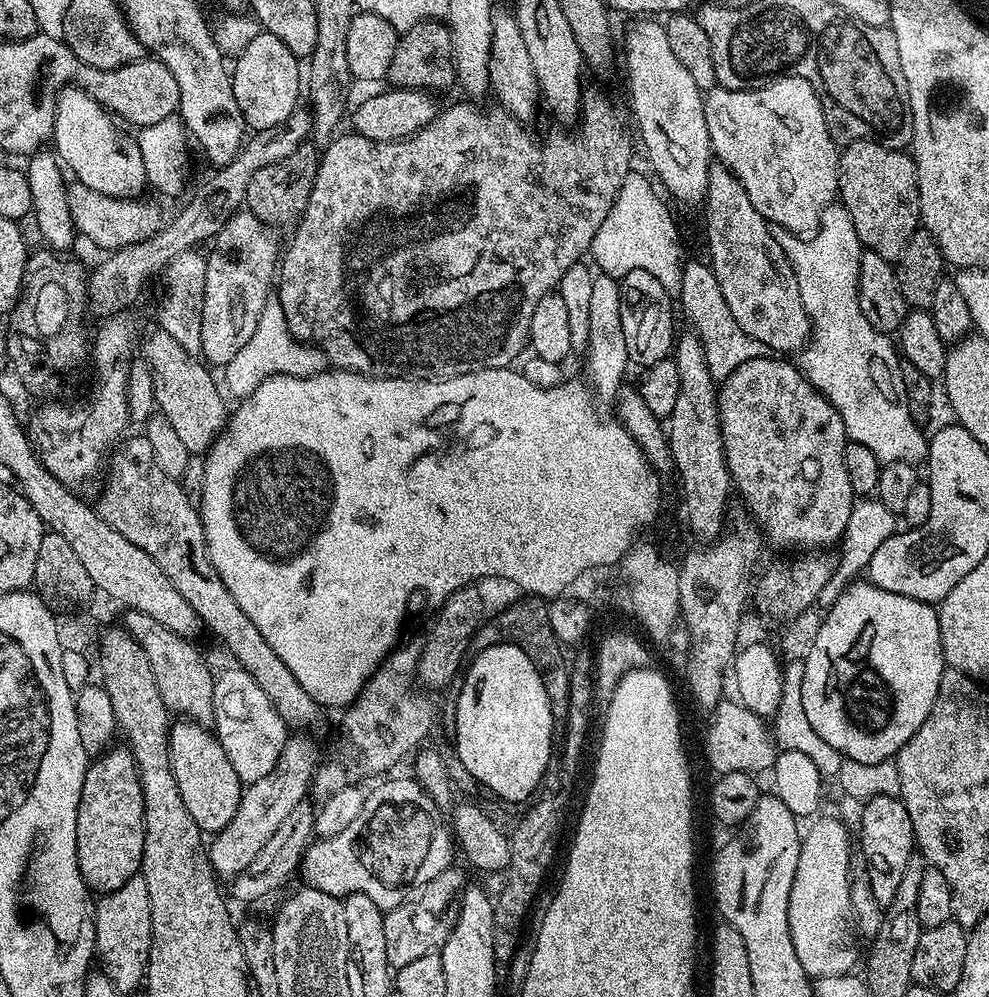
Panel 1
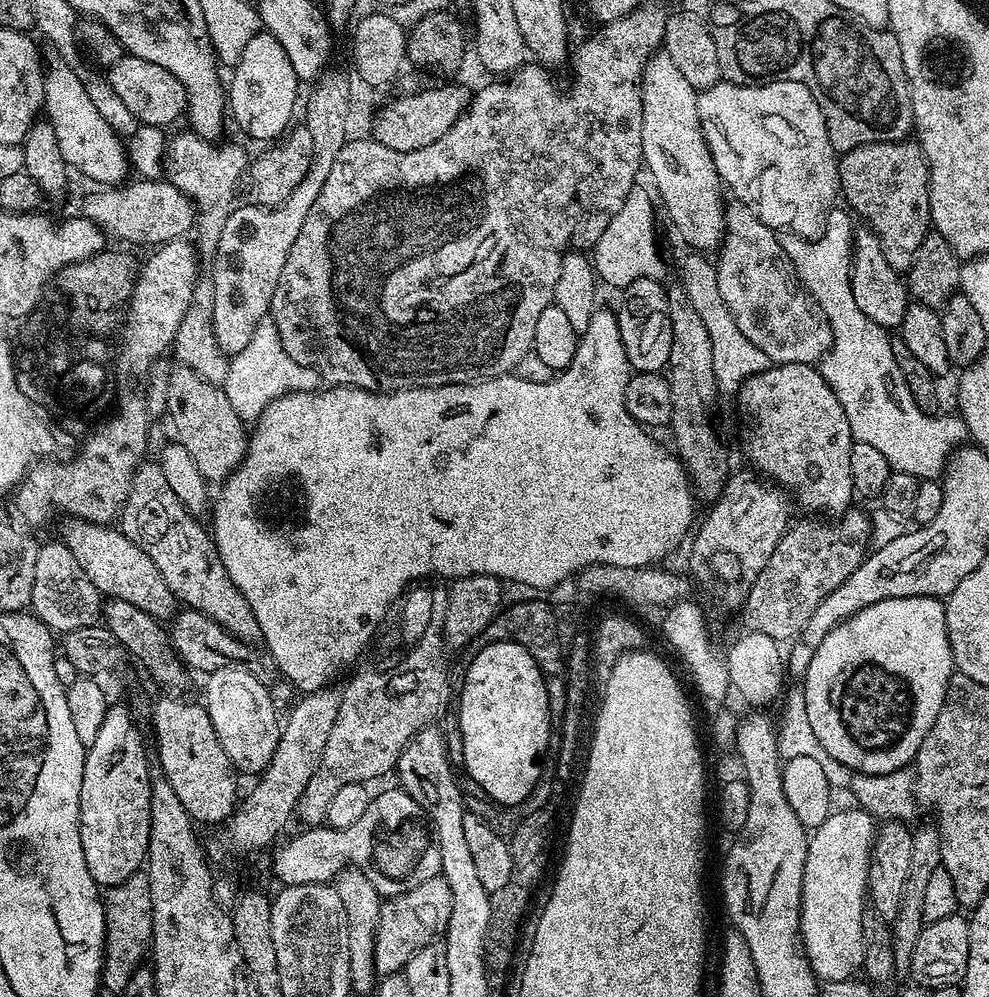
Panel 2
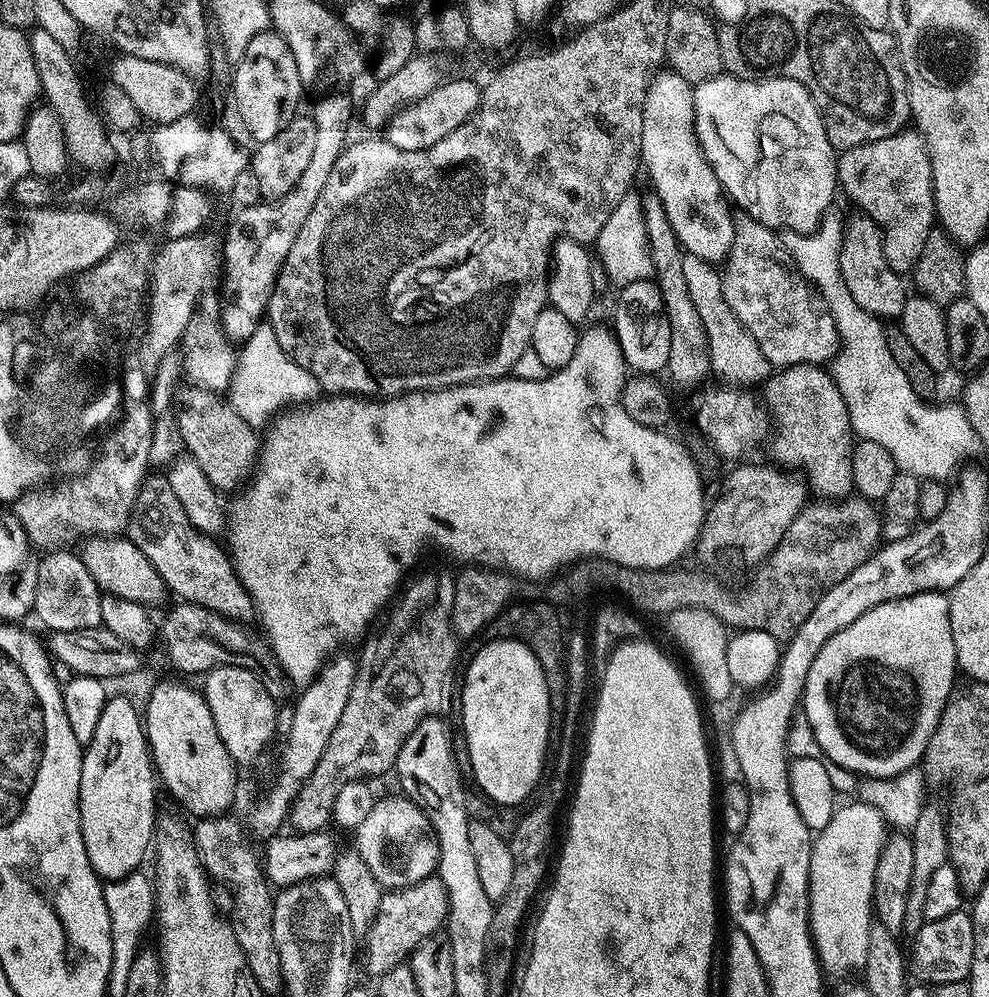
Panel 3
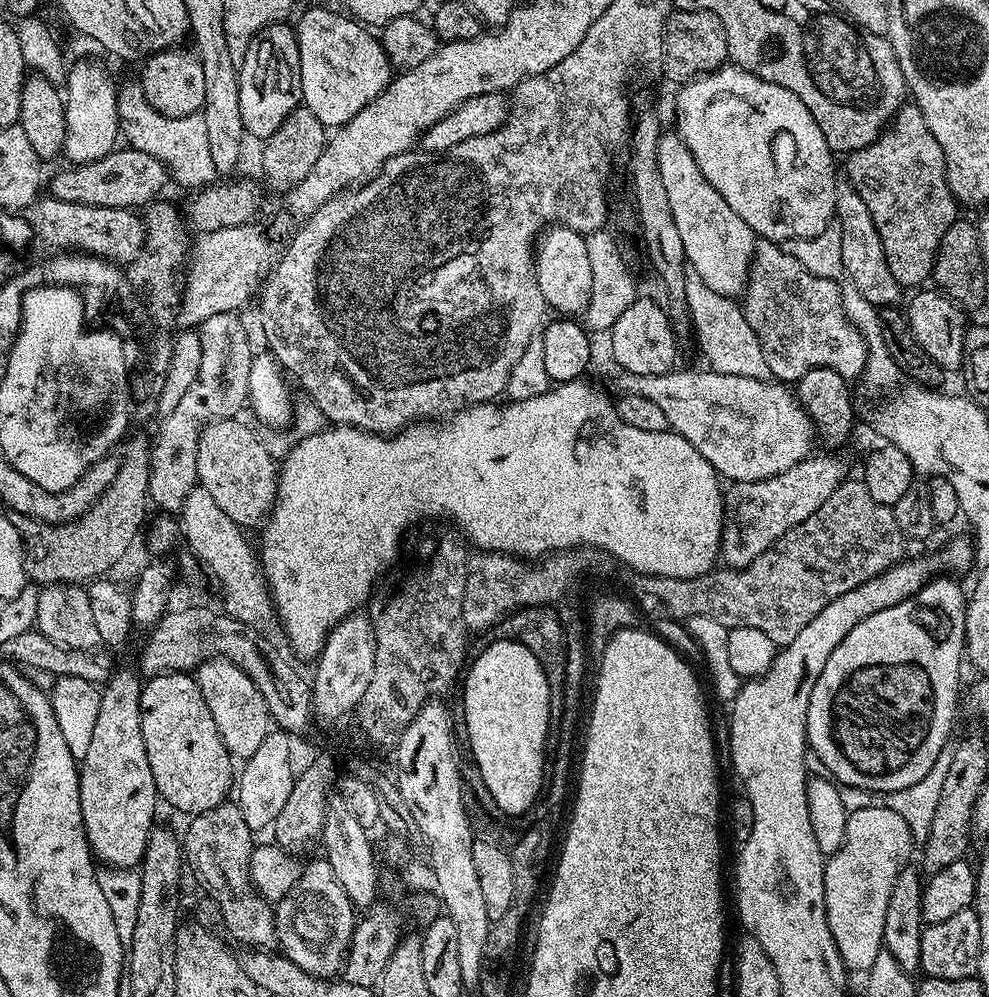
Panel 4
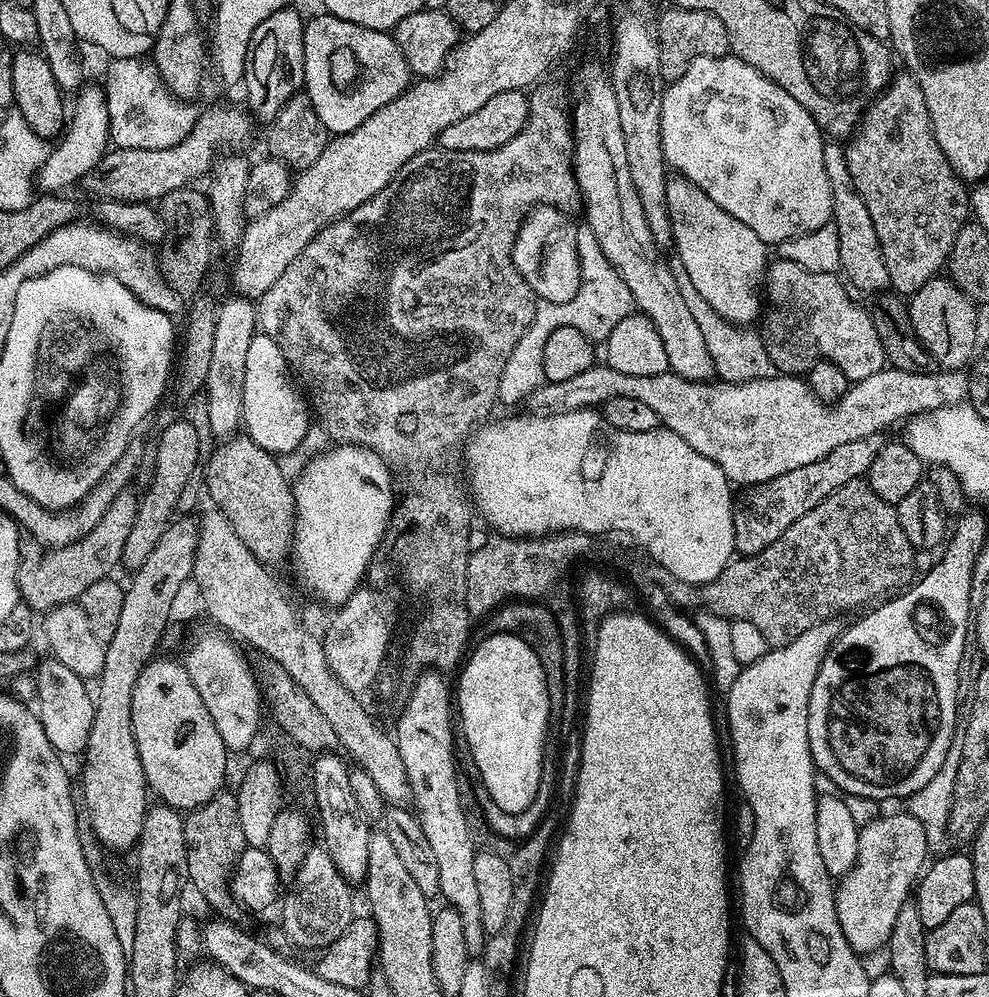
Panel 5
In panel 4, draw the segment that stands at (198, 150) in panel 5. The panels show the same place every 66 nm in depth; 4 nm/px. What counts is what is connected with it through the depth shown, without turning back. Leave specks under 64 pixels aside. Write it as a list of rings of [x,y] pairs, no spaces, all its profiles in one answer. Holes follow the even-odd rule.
[[[131,146],[117,147],[96,161],[65,166],[52,181],[47,181],[47,195],[62,202],[78,202],[82,206],[131,208],[140,210],[161,195],[169,169],[161,160]]]

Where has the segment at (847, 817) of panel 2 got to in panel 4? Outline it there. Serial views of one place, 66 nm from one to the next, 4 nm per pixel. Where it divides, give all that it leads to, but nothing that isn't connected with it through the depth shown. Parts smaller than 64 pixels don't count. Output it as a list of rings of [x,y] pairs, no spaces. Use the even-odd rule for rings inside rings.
[[[871,806],[864,809],[854,810],[847,813],[848,821],[845,824],[844,841],[835,853],[829,855],[824,861],[824,902],[826,904],[826,922],[830,926],[830,934],[834,938],[834,946],[838,950],[838,954],[842,958],[845,969],[851,970],[853,973],[867,973],[870,966],[874,966],[874,958],[884,949],[884,927],[886,926],[886,906],[890,902],[890,890],[894,890],[894,882],[898,878],[901,868],[909,863],[908,855],[914,848],[912,831],[907,826],[905,818],[900,814],[896,814],[894,810],[885,806]]]

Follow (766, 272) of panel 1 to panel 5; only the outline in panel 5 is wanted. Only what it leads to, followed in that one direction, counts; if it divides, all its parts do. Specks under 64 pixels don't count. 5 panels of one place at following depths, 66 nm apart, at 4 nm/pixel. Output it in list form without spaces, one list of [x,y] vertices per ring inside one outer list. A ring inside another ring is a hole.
[[[776,258],[768,265],[763,291],[766,293],[766,307],[762,312],[762,335],[766,354],[770,354],[770,362],[774,362],[777,373],[804,374],[819,360],[828,360],[836,364],[838,370],[846,374],[849,382],[865,380],[884,371],[884,347],[878,338],[878,330],[874,330],[871,311],[865,305],[863,308],[862,305],[855,304],[848,297],[849,289],[839,275],[811,272],[798,266],[798,262]]]

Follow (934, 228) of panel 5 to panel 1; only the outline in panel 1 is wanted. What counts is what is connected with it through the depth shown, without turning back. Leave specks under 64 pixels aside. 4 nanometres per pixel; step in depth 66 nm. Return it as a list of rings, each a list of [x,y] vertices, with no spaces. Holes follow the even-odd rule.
[[[852,140],[843,145],[839,153],[840,166],[838,169],[838,200],[850,214],[854,222],[854,230],[858,230],[861,245],[874,254],[882,254],[882,258],[899,261],[906,242],[921,227],[920,199],[918,198],[918,174],[916,161],[907,151],[890,148],[877,140]]]

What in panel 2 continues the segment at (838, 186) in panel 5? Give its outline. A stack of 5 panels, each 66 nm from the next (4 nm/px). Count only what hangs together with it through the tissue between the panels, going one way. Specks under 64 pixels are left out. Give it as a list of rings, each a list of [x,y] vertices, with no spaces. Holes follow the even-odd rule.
[[[860,226],[855,229],[852,238],[852,277],[850,278],[850,290],[854,290],[854,302],[870,322],[878,322],[885,330],[899,329],[902,318],[906,318],[906,310],[910,303],[907,283],[902,279],[901,273],[896,272],[886,262],[886,254],[882,254],[882,242],[878,234],[874,234],[871,228]]]

